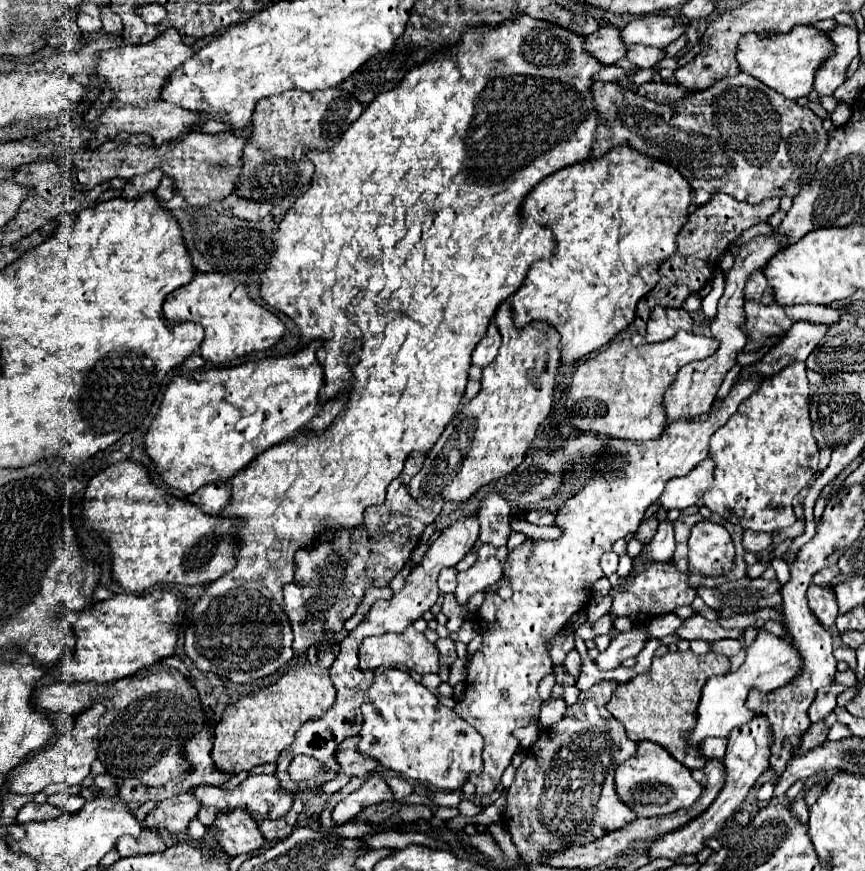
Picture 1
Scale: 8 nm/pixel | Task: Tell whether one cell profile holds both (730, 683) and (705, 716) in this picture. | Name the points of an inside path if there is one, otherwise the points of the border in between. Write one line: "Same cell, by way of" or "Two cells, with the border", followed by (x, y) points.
Same cell, by way of (715, 698)

